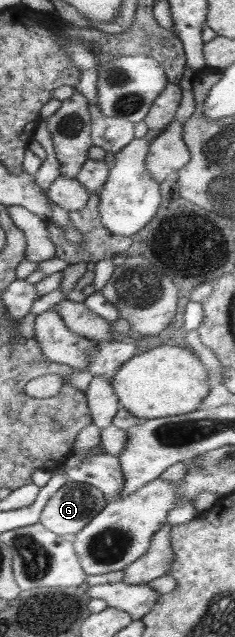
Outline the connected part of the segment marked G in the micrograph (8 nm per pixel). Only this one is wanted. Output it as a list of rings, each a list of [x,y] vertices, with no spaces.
[[[67,480],[43,507],[40,522],[56,535],[71,538],[108,502],[97,487]]]

